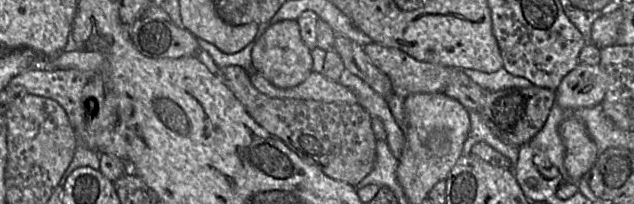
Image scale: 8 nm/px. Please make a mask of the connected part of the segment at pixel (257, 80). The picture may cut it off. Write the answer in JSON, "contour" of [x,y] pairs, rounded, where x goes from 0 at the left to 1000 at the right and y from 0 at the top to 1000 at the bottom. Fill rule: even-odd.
{"contour":[[[492,348],[476,407],[461,431],[440,431],[404,353],[393,368],[397,417],[409,451],[429,480],[497,490],[513,505],[560,510],[565,500],[550,431],[498,348]]]}

